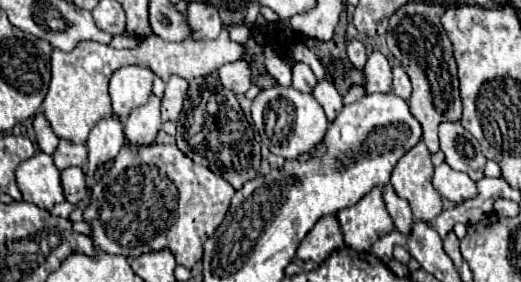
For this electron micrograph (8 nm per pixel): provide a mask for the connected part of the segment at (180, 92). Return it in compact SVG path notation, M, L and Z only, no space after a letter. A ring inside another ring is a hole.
M172 76L166 84L164 90L164 98L162 98L162 120L176 120L180 116L182 110L182 102L186 98L186 90L188 90L188 82L180 76Z

